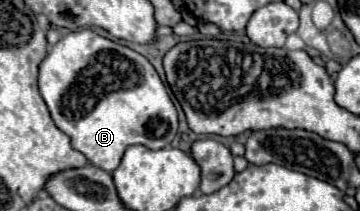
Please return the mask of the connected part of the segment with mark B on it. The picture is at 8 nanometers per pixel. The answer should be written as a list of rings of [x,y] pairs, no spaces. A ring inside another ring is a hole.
[[[80,28],[60,38],[46,54],[38,70],[38,86],[52,120],[56,126],[70,136],[72,148],[82,152],[94,166],[114,172],[128,146],[142,144],[152,150],[170,146],[178,132],[178,112],[162,84],[154,66],[138,52],[116,44],[90,28]]]

